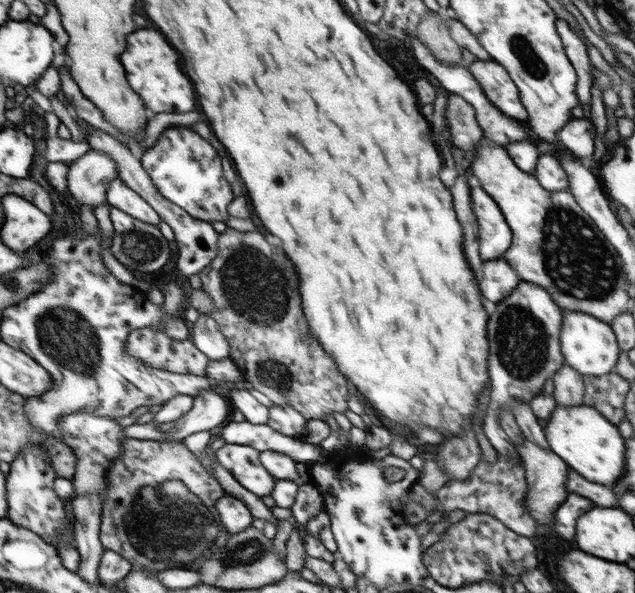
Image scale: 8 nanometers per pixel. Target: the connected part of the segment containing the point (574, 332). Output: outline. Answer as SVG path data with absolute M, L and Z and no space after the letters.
M563 310L564 322L561 323L560 347L564 357L564 364L576 369L582 376L602 376L614 368L618 358L618 347L616 337L610 329L610 325L597 317L583 312Z

